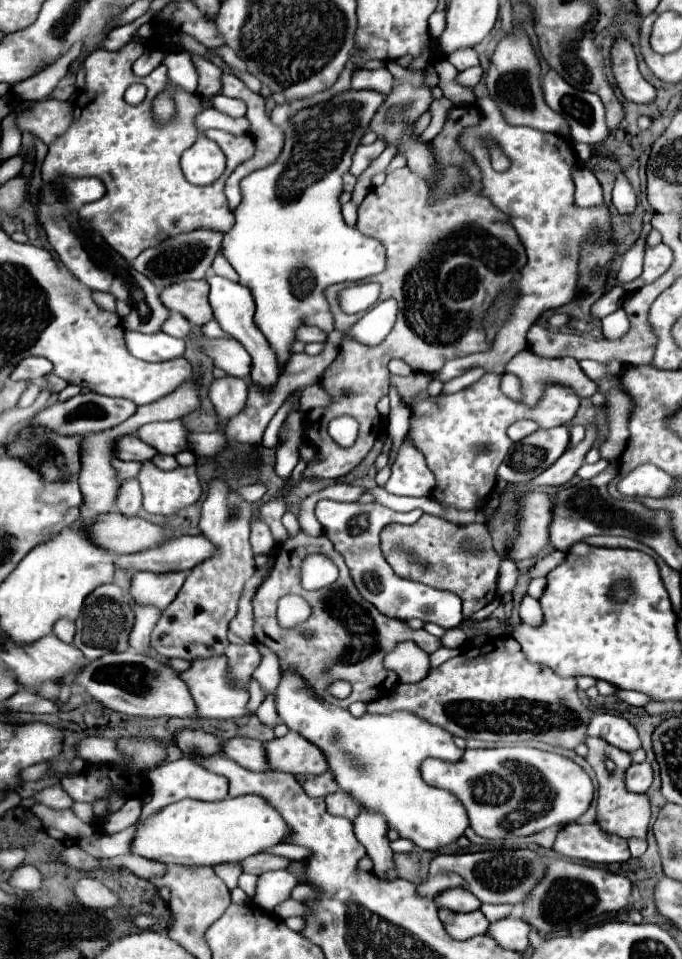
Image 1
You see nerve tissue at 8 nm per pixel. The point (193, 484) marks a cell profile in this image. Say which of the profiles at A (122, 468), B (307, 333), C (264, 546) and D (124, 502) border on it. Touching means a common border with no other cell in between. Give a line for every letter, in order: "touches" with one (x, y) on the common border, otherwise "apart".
A: touches (139, 468)
B: apart
C: apart
D: touches (141, 492)

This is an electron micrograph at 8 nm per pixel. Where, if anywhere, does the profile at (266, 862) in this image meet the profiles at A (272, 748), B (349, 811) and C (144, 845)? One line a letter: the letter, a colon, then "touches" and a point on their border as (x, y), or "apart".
A: apart
B: apart
C: touches (249, 855)

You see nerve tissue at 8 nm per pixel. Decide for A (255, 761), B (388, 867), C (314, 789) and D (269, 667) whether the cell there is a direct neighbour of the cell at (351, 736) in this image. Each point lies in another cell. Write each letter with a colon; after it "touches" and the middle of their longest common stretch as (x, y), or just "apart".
A: apart
B: touches (377, 814)
C: touches (334, 779)
D: touches (278, 684)

